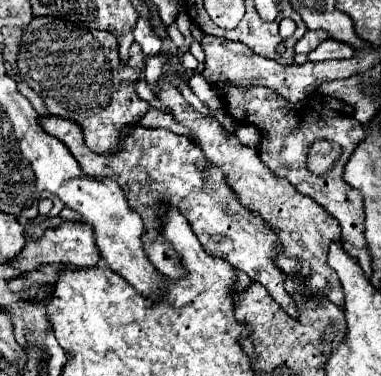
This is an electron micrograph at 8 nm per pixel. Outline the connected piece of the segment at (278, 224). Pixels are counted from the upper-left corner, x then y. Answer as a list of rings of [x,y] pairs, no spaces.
[[[163,80],[163,86],[159,84],[155,86],[155,94],[157,94],[157,100],[169,108],[169,114],[191,132],[193,136],[191,140],[203,150],[207,162],[217,166],[225,174],[227,186],[237,194],[239,202],[253,214],[261,216],[265,224],[269,224],[269,228],[279,236],[281,254],[275,258],[277,260],[275,264],[283,272],[305,274],[305,282],[311,294],[323,294],[341,308],[341,296],[343,296],[341,282],[337,280],[337,274],[333,272],[333,268],[327,264],[329,242],[331,240],[339,242],[339,234],[341,234],[337,220],[333,220],[325,212],[325,208],[321,208],[313,198],[299,194],[287,180],[281,180],[279,176],[269,172],[269,168],[261,164],[255,148],[241,146],[237,138],[231,132],[227,132],[215,118],[209,118],[209,116],[201,118],[201,114],[183,100],[181,92],[175,86]]]

